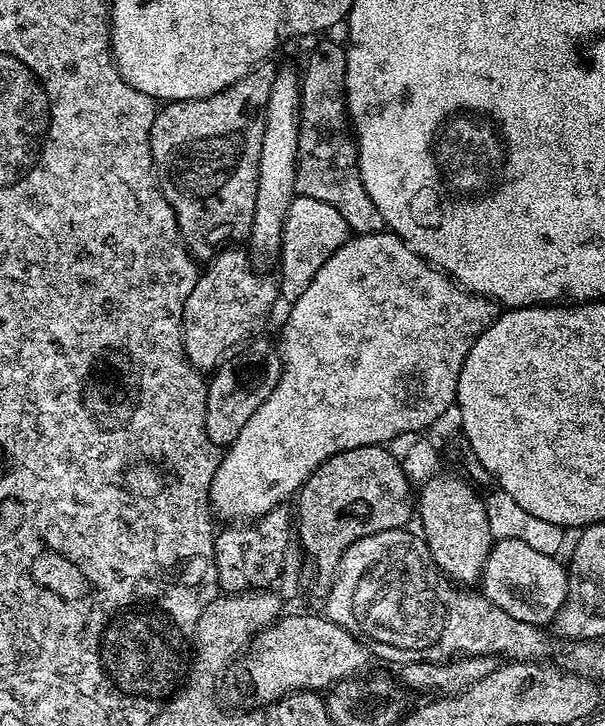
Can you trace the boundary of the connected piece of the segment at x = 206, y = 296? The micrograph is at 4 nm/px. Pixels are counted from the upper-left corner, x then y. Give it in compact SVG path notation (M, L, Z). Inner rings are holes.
M240 246L219 249L207 267L201 271L203 279L199 288L192 293L191 300L188 300L187 309L187 343L184 345L184 354L196 370L215 369L226 353L243 345L253 335L251 332L267 318L272 303L278 297L273 281L271 284L263 280L248 265L248 256Z

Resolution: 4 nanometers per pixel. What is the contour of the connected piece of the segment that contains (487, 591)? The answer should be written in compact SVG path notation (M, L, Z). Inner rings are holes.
M497 539L493 543L492 552L484 564L480 579L482 592L489 601L506 610L506 613L513 615L514 618L539 626L547 625L556 616L552 613L552 608L563 606L567 597L565 565L563 563L560 565L554 557L539 552L534 545L527 544L524 540L504 539ZM536 564L544 568L544 576L536 572Z

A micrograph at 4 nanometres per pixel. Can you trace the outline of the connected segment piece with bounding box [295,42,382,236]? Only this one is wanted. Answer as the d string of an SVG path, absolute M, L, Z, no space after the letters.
M331 42L323 43L309 54L299 77L300 104L308 113L306 131L297 134L295 195L318 198L318 202L334 206L334 210L346 218L349 233L368 236L381 231L382 221L360 181L356 145L350 135L349 121L342 111L344 48Z

